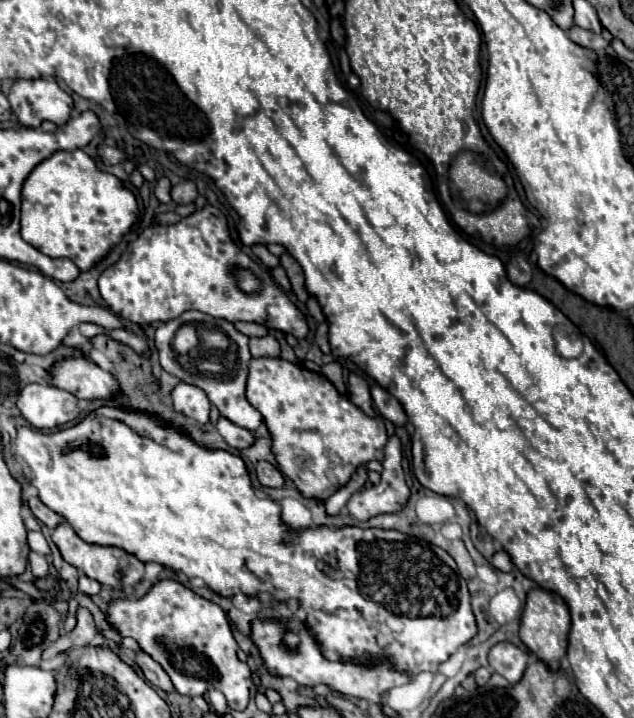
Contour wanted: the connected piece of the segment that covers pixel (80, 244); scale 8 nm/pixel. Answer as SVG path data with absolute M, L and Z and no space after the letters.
M55 151L25 179L21 191L21 237L49 257L67 257L81 271L103 261L131 231L137 199L121 179L97 169L83 151Z

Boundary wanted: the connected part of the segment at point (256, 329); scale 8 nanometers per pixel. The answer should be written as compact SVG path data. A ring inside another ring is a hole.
M235 323L235 327L247 337L265 337L265 335L269 335L269 331L259 323Z

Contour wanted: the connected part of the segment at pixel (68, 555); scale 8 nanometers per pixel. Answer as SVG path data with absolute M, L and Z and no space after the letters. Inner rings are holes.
M69 523L57 525L57 529L53 531L51 539L53 539L53 543L57 545L57 549L61 551L61 557L63 557L69 565L81 569L89 579L99 581L101 585L107 585L107 587L111 587L111 589L121 589L121 587L125 587L125 585L135 587L135 585L139 585L141 579L143 579L145 565L143 565L137 557L125 553L125 551L119 549L119 547L89 545L89 543L85 543L85 541L73 531L73 527L71 527Z

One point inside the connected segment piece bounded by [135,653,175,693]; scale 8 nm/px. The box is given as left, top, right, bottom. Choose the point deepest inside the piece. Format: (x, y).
(153, 673)

